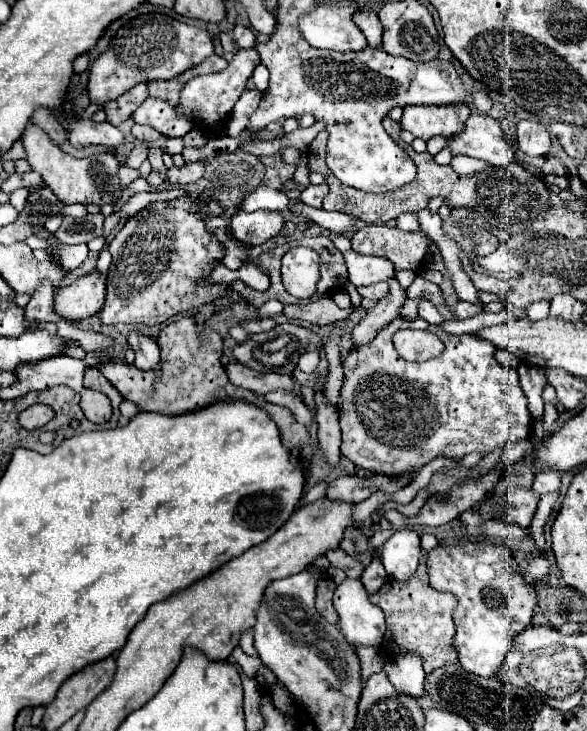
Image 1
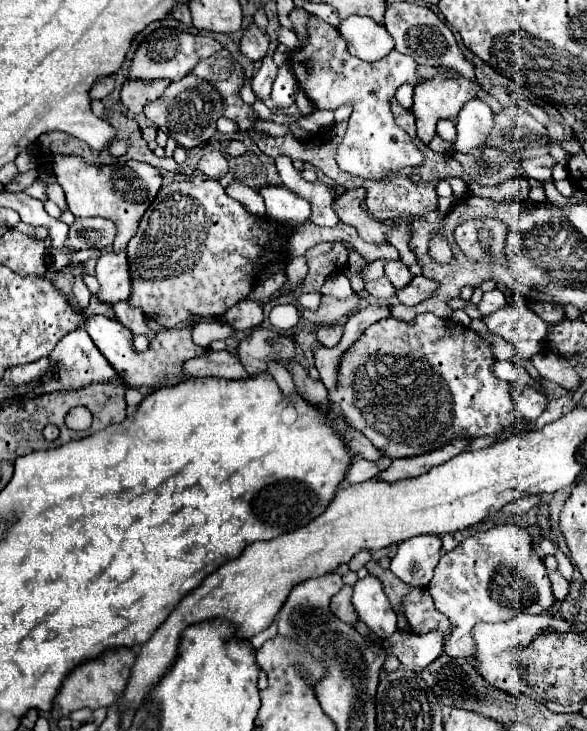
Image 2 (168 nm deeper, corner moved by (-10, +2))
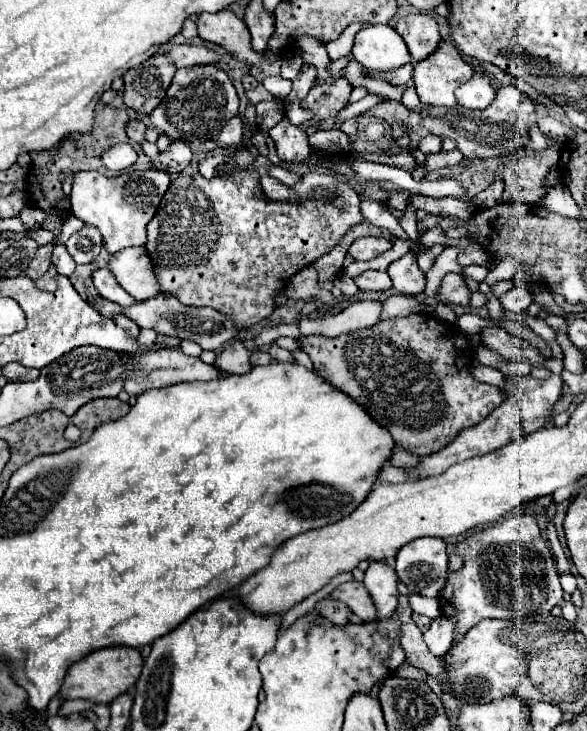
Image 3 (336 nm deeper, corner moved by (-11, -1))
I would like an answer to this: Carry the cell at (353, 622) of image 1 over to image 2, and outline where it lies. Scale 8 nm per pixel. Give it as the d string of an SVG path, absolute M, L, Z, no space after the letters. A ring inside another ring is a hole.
M367 574L353 586L353 606L359 618L381 638L389 638L397 630L397 614L393 612L381 580Z

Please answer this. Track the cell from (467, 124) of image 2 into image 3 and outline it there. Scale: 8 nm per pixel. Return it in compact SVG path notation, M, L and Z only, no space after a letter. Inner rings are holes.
M474 75L468 83L456 89L458 103L466 109L486 109L492 103L494 95L496 91L490 87L488 79L482 75Z

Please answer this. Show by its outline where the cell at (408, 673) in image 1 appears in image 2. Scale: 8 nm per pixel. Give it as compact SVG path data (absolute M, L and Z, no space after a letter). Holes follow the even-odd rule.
M435 630L413 636L395 632L387 640L383 640L383 648L387 654L395 654L405 668L421 672L421 668L427 668L435 658L441 656L443 642L445 642L443 634Z

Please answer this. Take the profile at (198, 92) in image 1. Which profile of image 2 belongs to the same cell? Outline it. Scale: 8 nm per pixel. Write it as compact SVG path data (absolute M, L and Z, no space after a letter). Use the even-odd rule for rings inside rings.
M251 24L241 38L241 52L251 60L261 60L267 54L269 34L255 24Z

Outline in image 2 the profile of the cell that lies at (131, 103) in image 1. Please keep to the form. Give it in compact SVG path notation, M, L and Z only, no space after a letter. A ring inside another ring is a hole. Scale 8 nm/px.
M127 80L121 88L121 102L131 112L143 112L143 108L157 100L167 86L169 80Z

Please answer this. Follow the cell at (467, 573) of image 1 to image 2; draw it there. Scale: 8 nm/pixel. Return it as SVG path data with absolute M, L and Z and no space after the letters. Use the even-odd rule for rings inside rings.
M501 524L487 532L477 532L465 538L455 550L443 552L439 566L435 568L435 576L429 584L429 594L435 602L435 608L449 618L451 634L445 640L445 654L451 658L473 658L473 640L471 628L477 622L503 622L517 614L541 614L553 606L555 596L551 592L551 582L547 576L547 568L539 554L533 550L533 538L527 528L517 524Z

